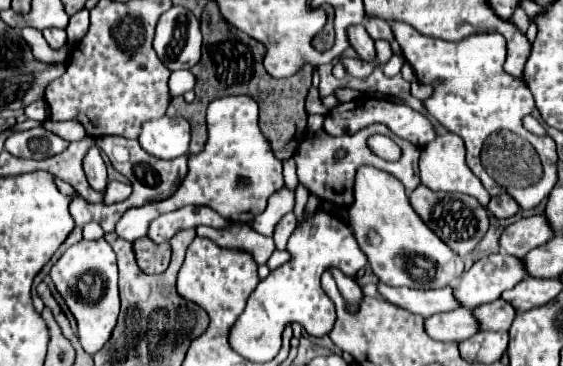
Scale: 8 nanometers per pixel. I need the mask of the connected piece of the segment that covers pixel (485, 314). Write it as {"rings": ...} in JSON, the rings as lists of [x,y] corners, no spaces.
{"rings":[[[498,299],[486,305],[480,305],[478,309],[472,311],[474,319],[478,321],[480,331],[508,331],[510,321],[514,319],[514,309],[506,301]]]}

